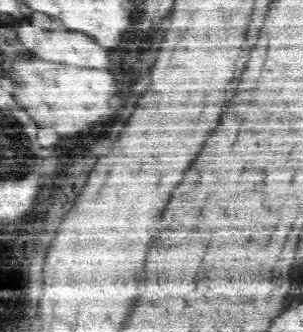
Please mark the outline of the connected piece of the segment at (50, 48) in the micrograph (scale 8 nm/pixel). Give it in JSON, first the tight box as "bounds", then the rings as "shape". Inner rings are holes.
{"bounds":[17,24,111,68],"shape":[[[21,24],[17,32],[21,44],[45,60],[67,62],[85,68],[103,68],[111,62],[109,50],[83,32],[51,32],[39,30],[31,24]]]}

